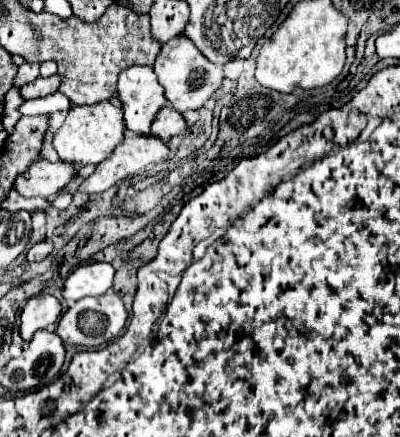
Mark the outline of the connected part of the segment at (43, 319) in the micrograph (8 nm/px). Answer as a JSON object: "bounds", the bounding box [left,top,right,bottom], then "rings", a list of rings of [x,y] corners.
{"bounds":[20,296,60,340],"rings":[[[54,296],[30,298],[20,314],[20,338],[30,340],[36,330],[48,328],[60,318],[60,302]]]}

